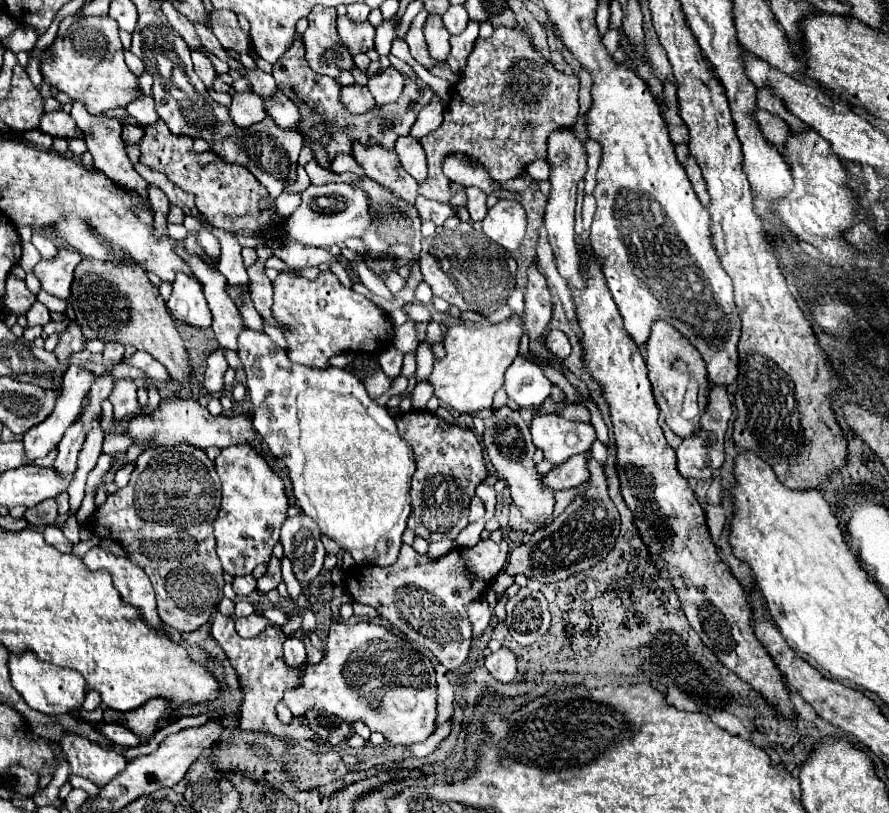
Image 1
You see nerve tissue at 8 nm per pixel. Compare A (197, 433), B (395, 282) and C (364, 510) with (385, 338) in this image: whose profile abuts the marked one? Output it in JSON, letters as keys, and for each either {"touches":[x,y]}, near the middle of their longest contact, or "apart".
{"A":"apart","B":"apart","C":{"touches":[304,364]}}

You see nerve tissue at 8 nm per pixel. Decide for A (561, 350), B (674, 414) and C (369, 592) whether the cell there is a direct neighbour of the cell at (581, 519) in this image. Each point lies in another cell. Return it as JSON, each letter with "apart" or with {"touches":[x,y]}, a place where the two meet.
{"A":"apart","B":"apart","C":{"touches":[507,558]}}

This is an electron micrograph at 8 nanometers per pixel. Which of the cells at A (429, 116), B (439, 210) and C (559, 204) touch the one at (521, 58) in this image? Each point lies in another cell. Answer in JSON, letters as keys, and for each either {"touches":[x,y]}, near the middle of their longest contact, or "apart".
{"A":{"touches":[439,125]},"B":{"touches":[432,199]},"C":{"touches":[548,138]}}

